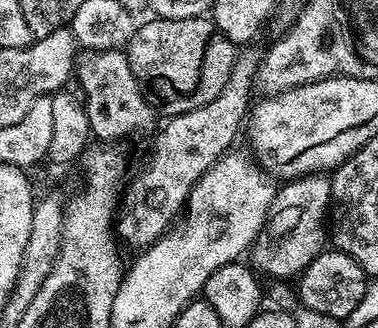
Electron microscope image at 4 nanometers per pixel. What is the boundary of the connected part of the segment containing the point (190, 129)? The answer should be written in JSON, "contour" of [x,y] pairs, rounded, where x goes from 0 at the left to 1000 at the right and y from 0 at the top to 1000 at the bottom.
{"contour":[[[648,137],[630,152],[627,183],[611,210],[611,235],[601,235],[601,259],[579,271],[579,296],[569,308],[548,308],[526,332],[505,332],[481,351],[463,351],[434,366],[437,390],[415,412],[405,436],[405,476],[394,500],[376,515],[352,561],[339,561],[325,601],[325,643],[315,668],[315,704],[336,716],[347,741],[392,747],[413,741],[429,716],[450,701],[458,665],[481,652],[497,622],[500,591],[513,564],[532,549],[537,527],[577,497],[587,473],[627,424],[627,396],[640,396],[653,354],[664,338],[659,299],[675,277],[680,213],[690,198],[693,159],[677,155],[677,140]]]}

